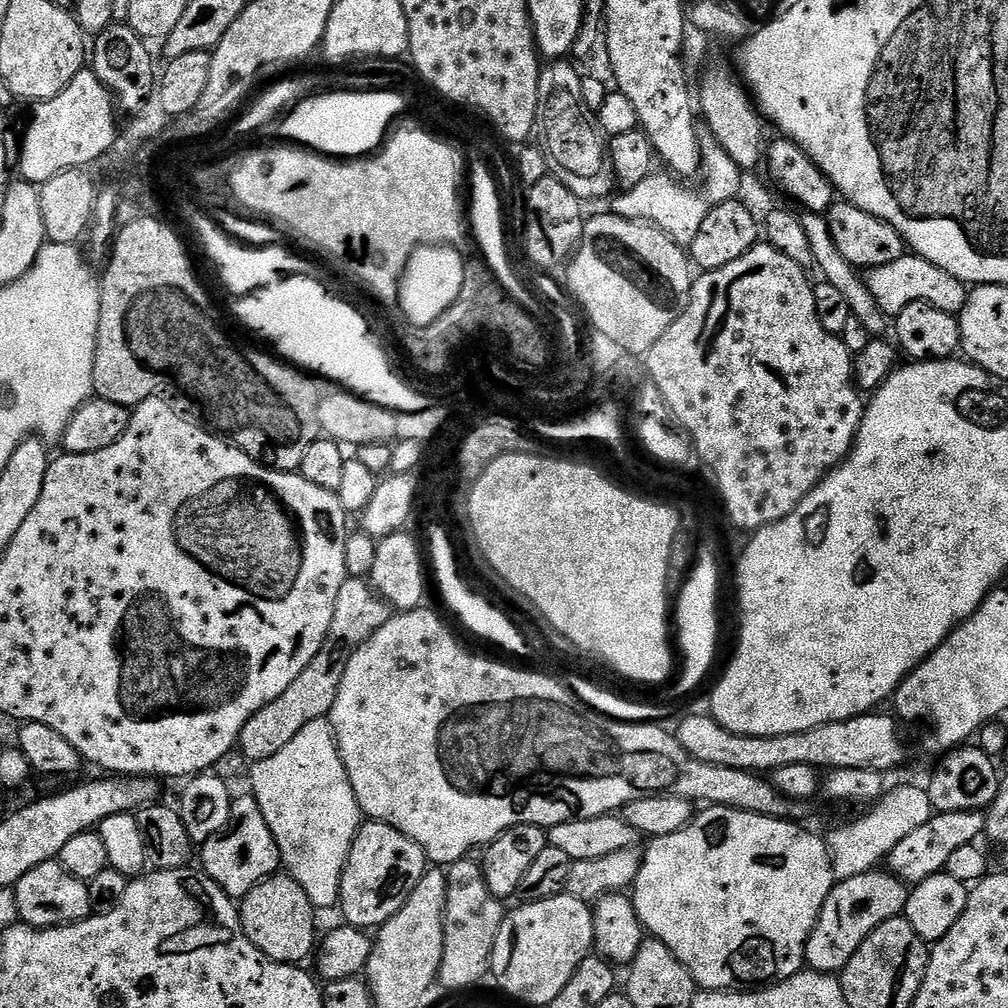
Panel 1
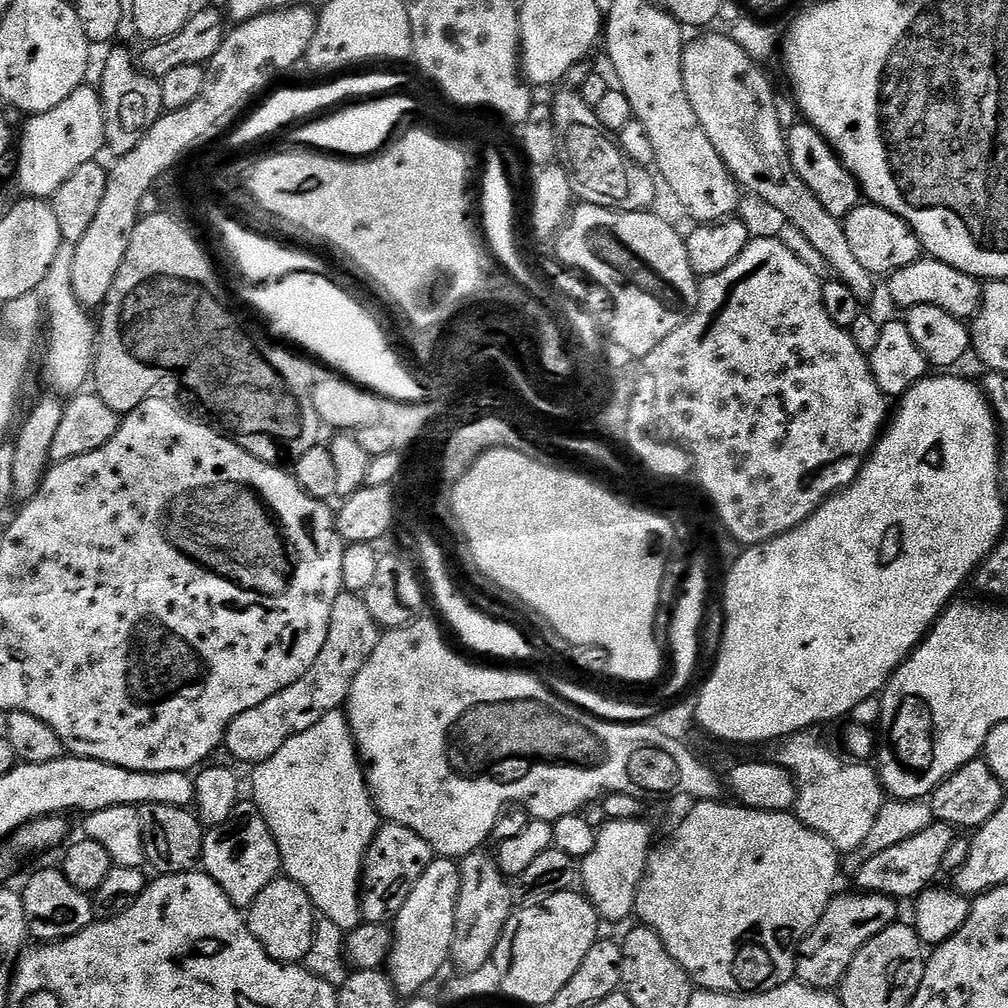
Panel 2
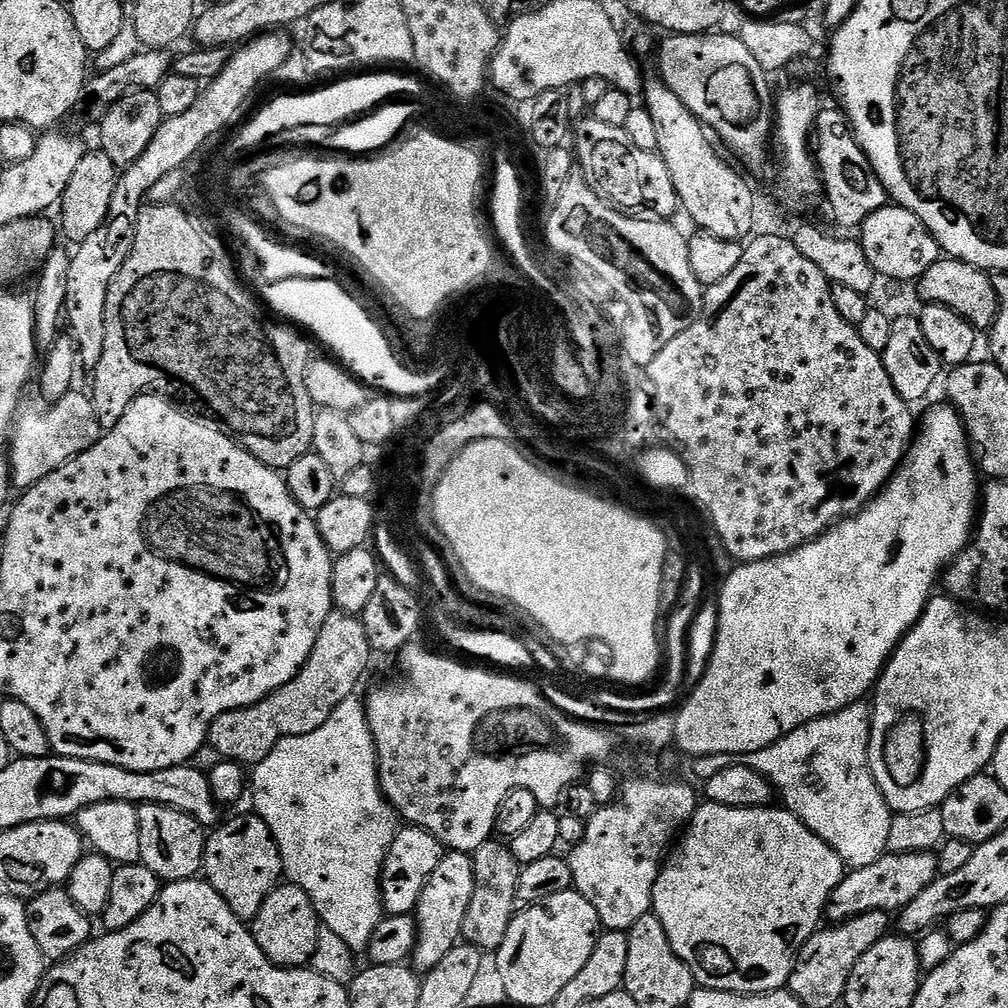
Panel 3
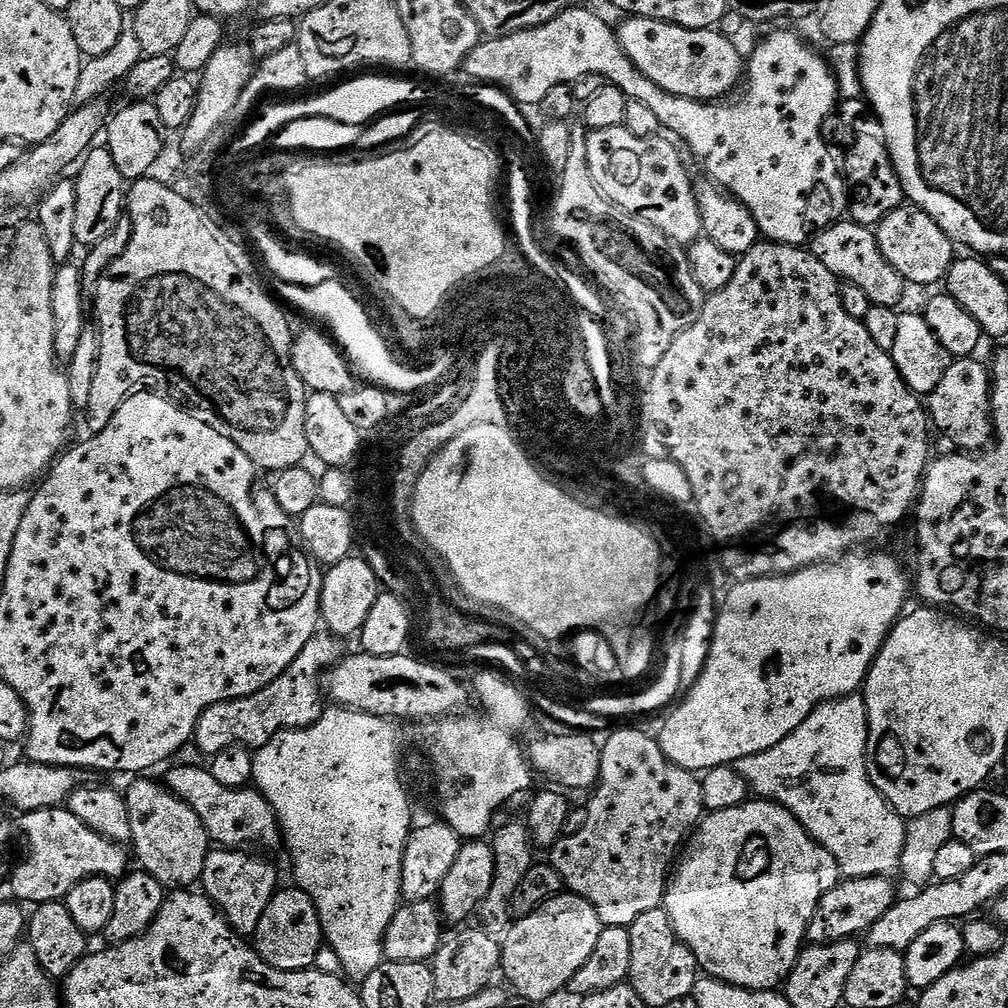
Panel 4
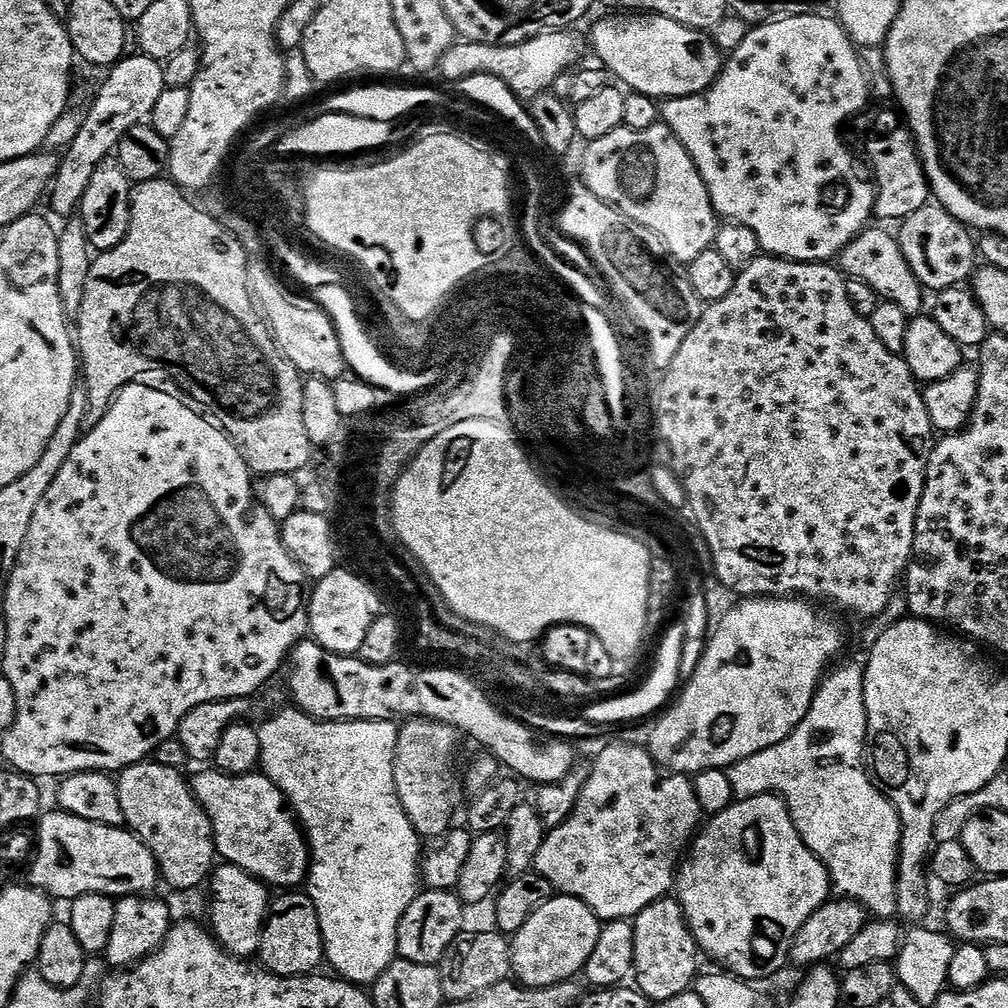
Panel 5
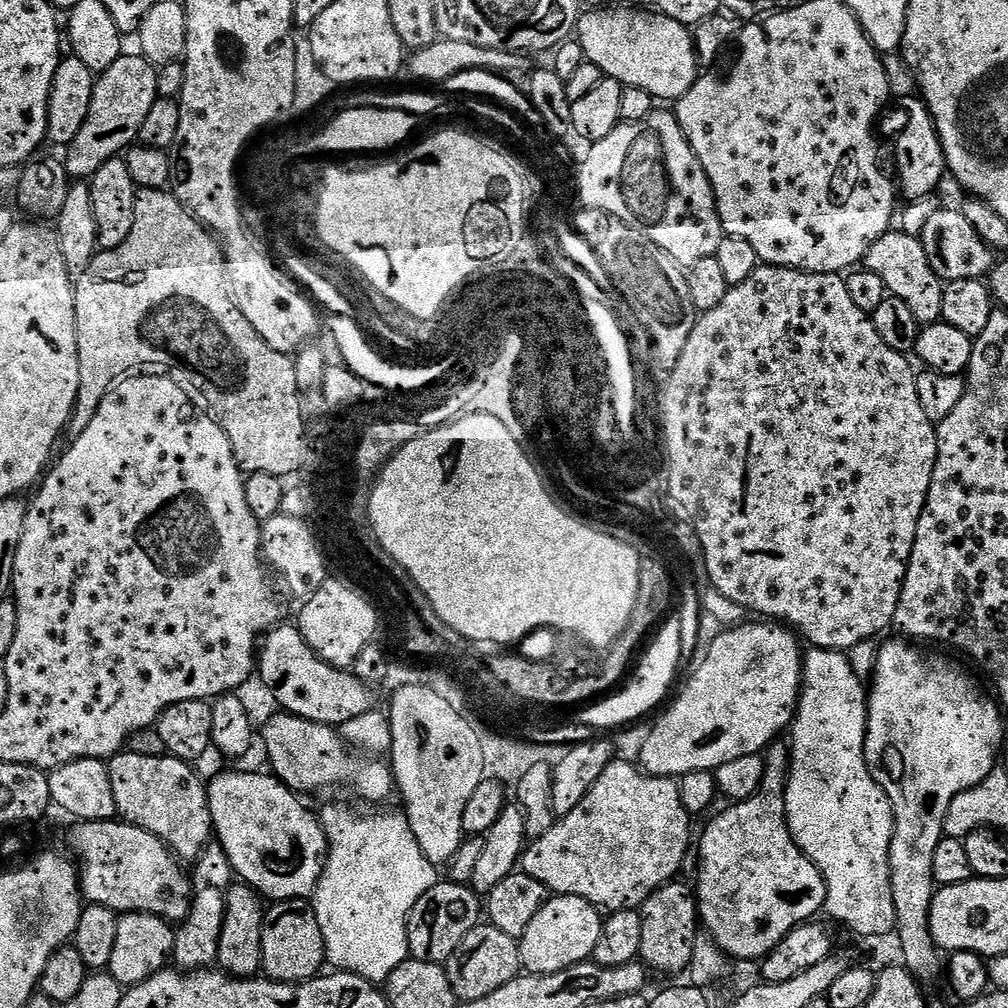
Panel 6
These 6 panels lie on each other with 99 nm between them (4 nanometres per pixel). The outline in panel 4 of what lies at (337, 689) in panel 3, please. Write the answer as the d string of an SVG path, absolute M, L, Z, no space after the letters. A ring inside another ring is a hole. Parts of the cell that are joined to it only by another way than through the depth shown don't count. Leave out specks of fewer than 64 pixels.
M317 630L302 646L302 654L286 666L286 670L270 686L237 700L218 702L210 706L198 718L194 741L207 758L222 754L230 746L240 744L243 748L255 750L266 746L270 738L279 732L308 728L317 724L326 707L326 693L322 687L322 677L329 668L340 663L346 655L345 641L327 630Z

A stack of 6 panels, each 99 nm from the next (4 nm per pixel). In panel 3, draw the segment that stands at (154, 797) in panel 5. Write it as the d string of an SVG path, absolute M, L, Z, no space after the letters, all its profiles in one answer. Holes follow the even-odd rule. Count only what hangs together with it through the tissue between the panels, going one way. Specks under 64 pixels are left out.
M161 804L138 807L138 830L142 834L140 863L145 864L161 882L195 880L204 867L206 830L188 812Z

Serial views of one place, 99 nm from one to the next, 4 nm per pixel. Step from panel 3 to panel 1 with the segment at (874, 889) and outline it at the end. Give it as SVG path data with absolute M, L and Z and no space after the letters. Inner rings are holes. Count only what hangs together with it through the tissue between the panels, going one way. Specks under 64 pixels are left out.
M954 810L953 812L936 812L925 822L918 826L918 830L912 831L907 838L902 838L894 850L890 850L886 861L887 871L905 885L915 886L921 884L926 878L945 871L952 857L962 846L970 846L977 843L985 835L988 827L988 818L983 811Z

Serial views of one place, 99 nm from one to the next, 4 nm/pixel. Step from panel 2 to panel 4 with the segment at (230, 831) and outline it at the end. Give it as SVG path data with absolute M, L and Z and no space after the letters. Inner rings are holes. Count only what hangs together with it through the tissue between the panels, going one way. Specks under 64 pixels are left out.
M217 847L209 851L206 866L200 875L203 895L220 909L220 915L227 918L228 925L245 938L255 937L258 922L262 922L266 906L270 906L272 897L278 891L275 866L255 854L260 855L252 850Z

